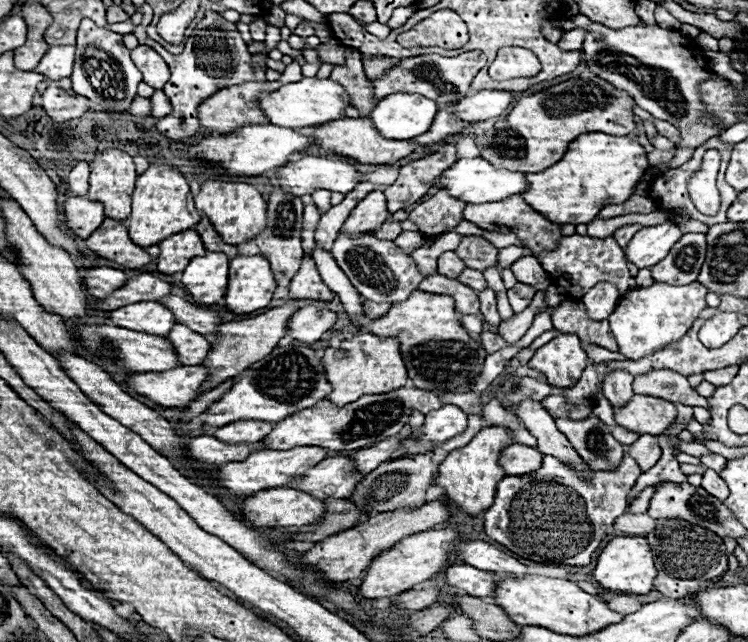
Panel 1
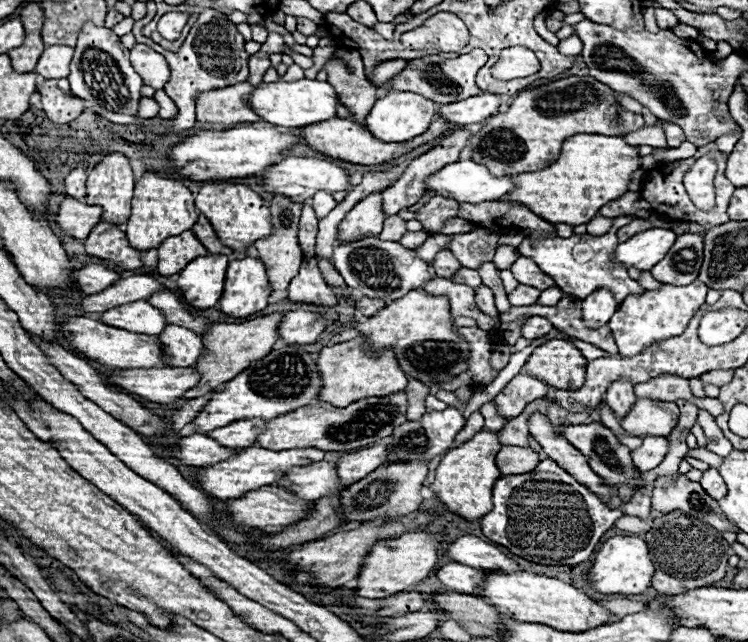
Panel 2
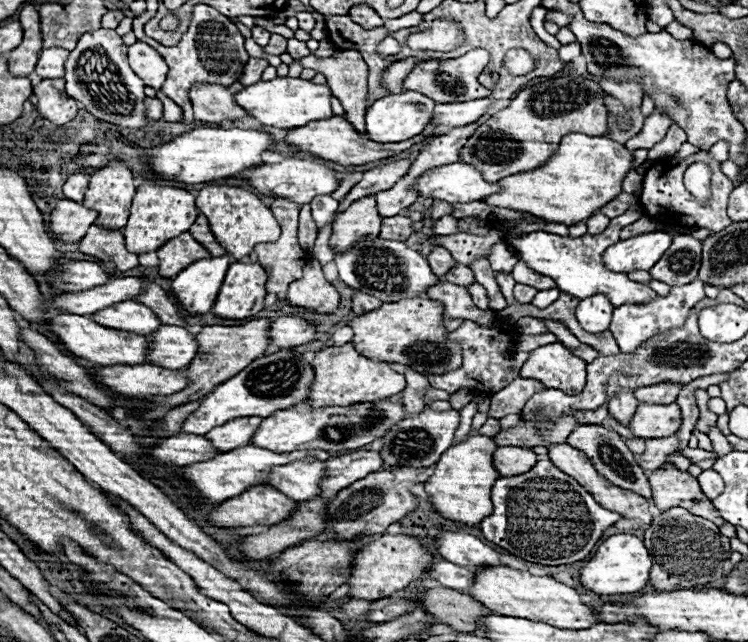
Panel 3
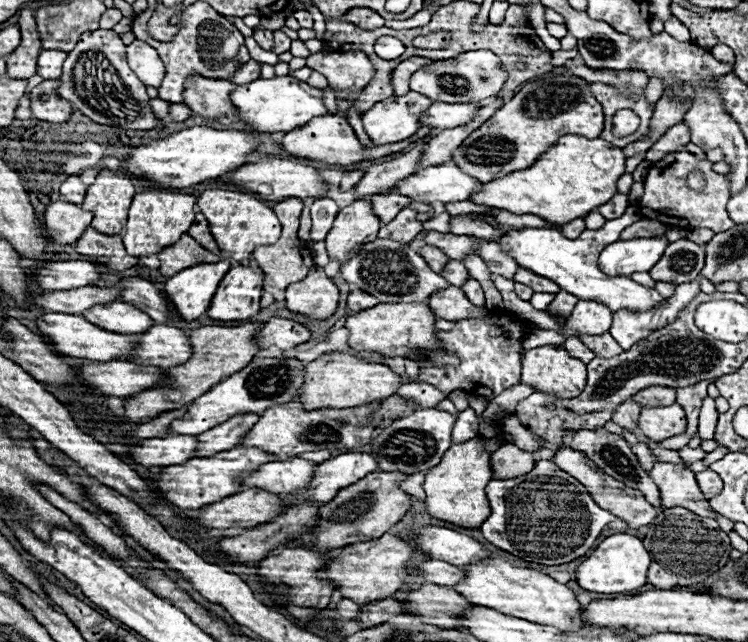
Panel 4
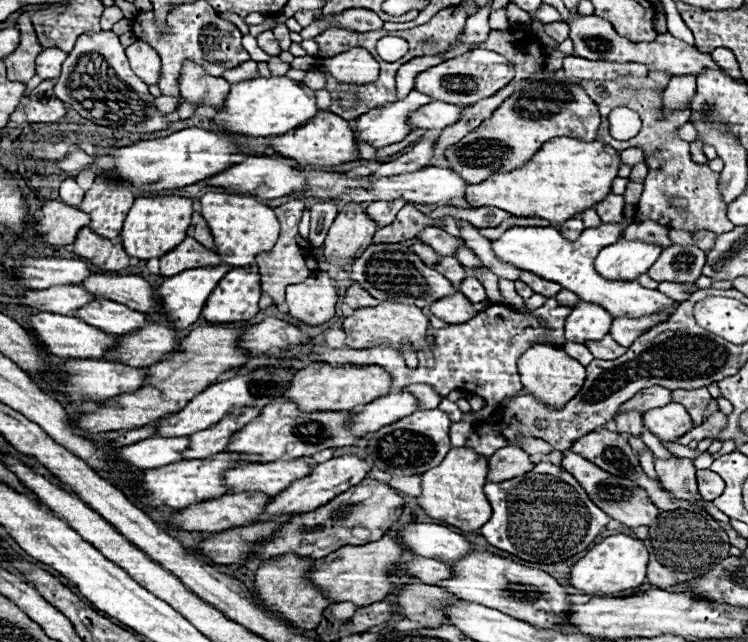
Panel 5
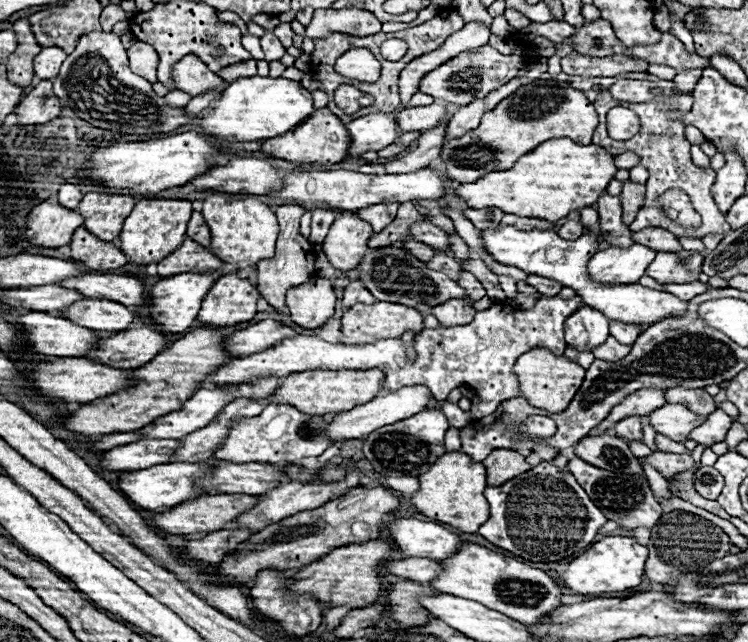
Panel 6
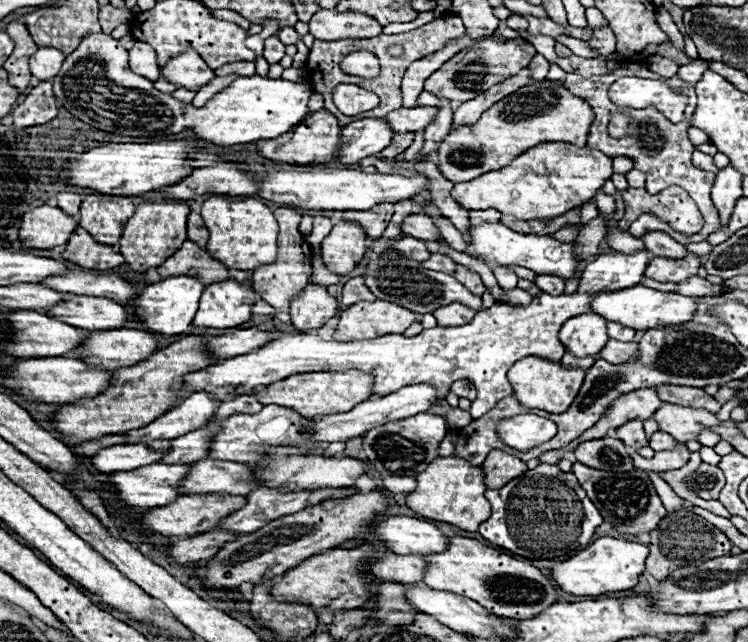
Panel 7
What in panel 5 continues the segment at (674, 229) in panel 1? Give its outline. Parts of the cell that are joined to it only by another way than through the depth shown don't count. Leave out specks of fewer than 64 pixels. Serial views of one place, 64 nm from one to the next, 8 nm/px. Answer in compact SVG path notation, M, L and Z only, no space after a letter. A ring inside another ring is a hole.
M618 240L600 250L594 266L610 280L636 280L658 260L662 246L640 240Z

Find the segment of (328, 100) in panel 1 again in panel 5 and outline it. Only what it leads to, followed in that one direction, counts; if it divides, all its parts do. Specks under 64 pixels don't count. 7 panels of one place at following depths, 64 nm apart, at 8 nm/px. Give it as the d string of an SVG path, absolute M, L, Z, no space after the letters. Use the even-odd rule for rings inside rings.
M286 76L252 78L232 84L226 106L224 110L218 110L218 120L214 120L214 124L220 124L228 132L244 136L278 136L302 126L306 120L316 116L316 112L316 92L302 82L290 80Z

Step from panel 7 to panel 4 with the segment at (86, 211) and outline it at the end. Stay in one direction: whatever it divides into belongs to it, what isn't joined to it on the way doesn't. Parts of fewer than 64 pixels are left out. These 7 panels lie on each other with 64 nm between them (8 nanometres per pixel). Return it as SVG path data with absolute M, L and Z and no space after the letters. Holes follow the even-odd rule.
M104 168L96 176L96 182L88 186L82 208L94 212L92 226L98 232L118 234L126 224L128 208L134 194L136 186L130 174L122 170L112 172Z

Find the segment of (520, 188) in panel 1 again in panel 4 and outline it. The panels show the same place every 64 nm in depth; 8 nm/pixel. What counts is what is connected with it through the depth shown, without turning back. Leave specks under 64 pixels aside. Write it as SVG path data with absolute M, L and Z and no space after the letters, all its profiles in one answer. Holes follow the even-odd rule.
M442 164L442 166L432 166L424 168L406 180L396 182L396 186L404 196L412 196L416 202L464 202L472 194L480 192L484 184L466 174L462 168L456 164Z

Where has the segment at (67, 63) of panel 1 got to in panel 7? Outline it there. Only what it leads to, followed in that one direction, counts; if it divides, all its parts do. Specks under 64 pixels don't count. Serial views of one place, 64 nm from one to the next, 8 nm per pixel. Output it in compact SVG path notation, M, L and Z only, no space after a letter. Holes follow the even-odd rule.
M38 48L30 58L30 70L38 80L52 80L64 62L64 52L58 48Z

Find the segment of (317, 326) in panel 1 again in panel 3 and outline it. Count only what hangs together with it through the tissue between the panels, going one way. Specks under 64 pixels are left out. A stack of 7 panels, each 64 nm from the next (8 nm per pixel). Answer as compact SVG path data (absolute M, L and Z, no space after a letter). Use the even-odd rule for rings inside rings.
M282 316L272 322L270 338L280 348L294 348L312 342L316 336L316 324L302 316Z

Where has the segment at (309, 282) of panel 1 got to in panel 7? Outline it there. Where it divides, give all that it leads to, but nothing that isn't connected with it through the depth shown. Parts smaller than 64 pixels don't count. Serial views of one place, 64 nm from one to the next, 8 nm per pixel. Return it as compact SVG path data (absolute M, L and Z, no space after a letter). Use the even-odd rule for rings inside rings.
M308 284L296 298L290 300L292 324L298 330L322 328L332 316L336 316L338 302L326 290L326 286Z

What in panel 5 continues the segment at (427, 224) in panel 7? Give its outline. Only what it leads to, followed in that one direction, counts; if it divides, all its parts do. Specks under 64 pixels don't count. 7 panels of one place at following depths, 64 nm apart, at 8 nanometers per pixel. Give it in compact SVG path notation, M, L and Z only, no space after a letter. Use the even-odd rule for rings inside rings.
M426 226L420 236L418 236L420 242L432 246L440 256L454 256L456 250L460 246L464 246L464 240L462 238L454 238L450 234L446 234L444 230L440 228L432 228L432 226Z

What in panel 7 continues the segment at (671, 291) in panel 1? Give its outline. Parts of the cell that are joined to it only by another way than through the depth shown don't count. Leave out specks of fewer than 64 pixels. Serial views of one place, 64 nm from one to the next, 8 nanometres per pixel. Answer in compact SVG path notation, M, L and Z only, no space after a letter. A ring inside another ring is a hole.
M608 322L608 334L610 334L610 338L620 340L620 342L632 342L636 336L636 330L620 326L618 322Z

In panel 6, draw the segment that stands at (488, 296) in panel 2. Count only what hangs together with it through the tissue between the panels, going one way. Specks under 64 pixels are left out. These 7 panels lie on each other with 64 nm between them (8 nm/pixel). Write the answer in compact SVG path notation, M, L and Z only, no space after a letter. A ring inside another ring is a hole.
M462 272L458 284L466 290L466 294L468 294L472 300L480 300L480 298L486 296L486 290L482 288L482 284L480 284L470 272Z

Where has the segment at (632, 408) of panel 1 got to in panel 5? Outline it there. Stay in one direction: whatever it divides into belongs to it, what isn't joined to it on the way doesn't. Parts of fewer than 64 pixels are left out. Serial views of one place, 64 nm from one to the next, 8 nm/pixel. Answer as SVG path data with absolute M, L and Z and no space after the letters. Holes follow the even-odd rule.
M668 404L662 408L652 408L642 414L644 428L650 430L660 440L676 440L688 430L692 430L692 420L682 404Z

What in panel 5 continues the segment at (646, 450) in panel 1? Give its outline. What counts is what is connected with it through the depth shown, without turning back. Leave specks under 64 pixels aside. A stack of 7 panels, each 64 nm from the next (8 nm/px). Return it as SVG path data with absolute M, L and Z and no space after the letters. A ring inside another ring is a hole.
M717 411L707 419L706 424L702 424L698 428L692 428L684 436L680 436L678 438L678 444L688 444L690 440L702 440L706 436L710 436L712 440L716 440L716 436L725 428L726 424L726 415L722 414L721 411Z

